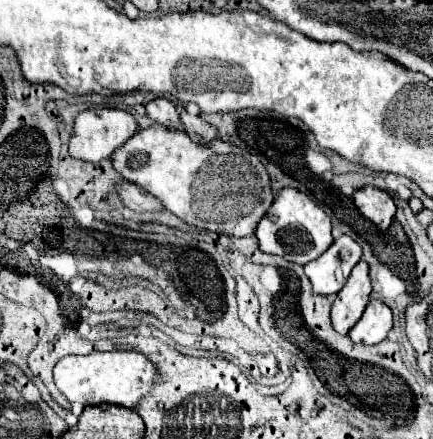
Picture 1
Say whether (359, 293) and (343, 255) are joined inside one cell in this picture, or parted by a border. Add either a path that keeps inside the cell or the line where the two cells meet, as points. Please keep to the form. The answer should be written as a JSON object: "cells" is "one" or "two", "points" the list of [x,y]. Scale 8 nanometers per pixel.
{"cells":"two","points":[[332,298],[347,283],[351,270],[362,259]]}

